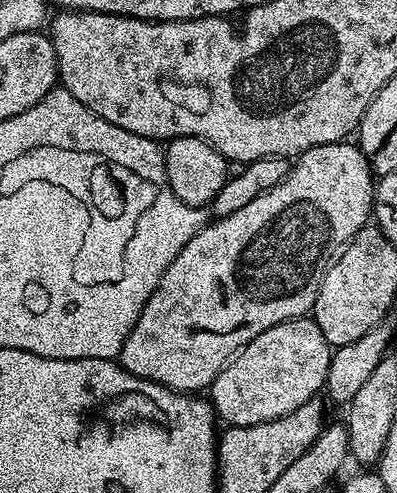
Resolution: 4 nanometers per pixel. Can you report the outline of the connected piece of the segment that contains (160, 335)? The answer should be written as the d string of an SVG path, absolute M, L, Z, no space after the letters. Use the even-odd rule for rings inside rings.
M338 141L328 145L318 145L298 154L280 185L274 185L269 191L257 195L257 199L253 199L253 203L241 207L241 211L233 211L233 215L212 220L204 225L198 233L195 233L193 239L189 239L189 243L185 243L181 255L177 255L177 259L173 259L173 263L169 263L165 275L161 275L161 283L157 283L153 295L149 295L149 303L145 303L133 331L129 331L129 339L125 339L117 358L119 364L125 371L129 371L141 379L149 379L153 383L164 385L167 389L175 390L176 393L195 395L206 390L215 382L219 372L231 362L232 357L253 339L257 339L257 335L261 335L261 331L269 331L269 327L282 321L292 321L295 317L308 316L314 310L319 284L323 281L323 274L327 272L328 265L335 260L343 246L361 232L372 216L376 184L376 174L358 144Z

